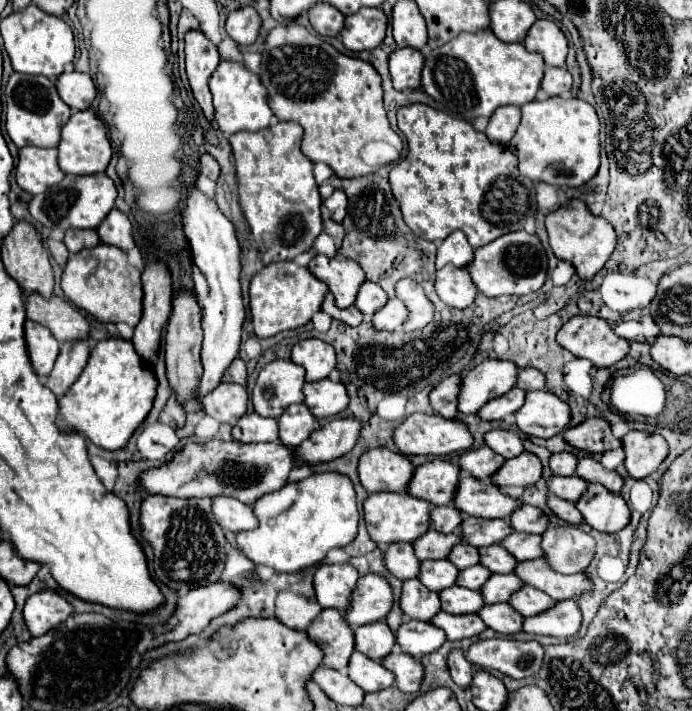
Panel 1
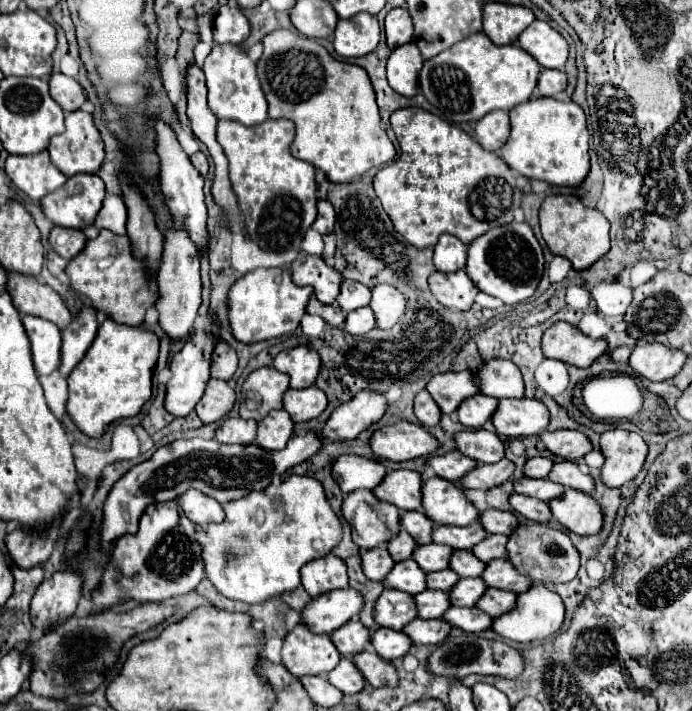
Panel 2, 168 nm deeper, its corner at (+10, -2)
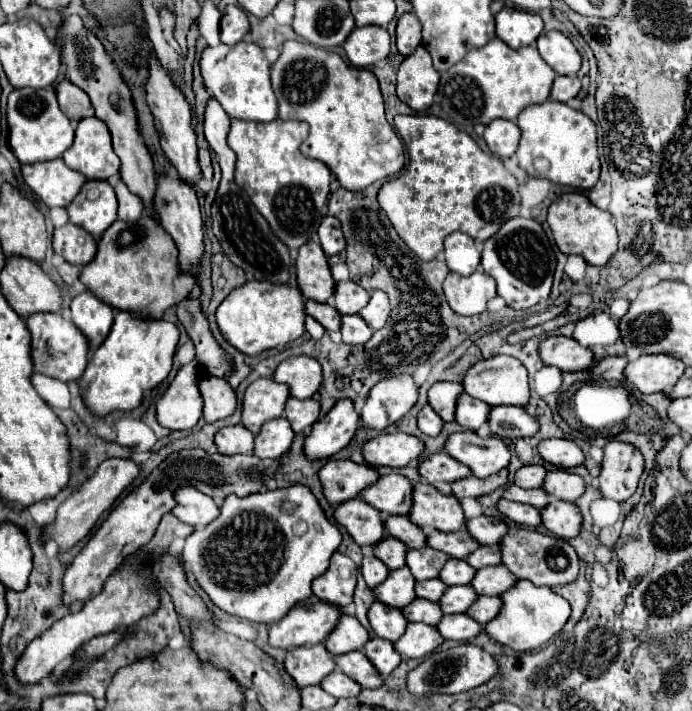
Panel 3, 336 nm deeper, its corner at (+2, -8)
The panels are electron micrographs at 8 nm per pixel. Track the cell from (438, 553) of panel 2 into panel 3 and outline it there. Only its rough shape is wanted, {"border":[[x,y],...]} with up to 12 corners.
{"border":[[410,550],[406,566],[416,580],[438,578],[450,558],[444,552]]}

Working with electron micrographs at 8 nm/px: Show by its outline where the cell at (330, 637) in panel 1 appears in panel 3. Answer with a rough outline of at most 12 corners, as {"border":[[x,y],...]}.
{"border":[[324,644],[290,648],[284,668],[298,688],[320,684],[336,664]]}

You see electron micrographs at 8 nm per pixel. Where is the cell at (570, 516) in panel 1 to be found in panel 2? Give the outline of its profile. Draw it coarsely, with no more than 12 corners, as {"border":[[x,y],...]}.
{"border":[[512,494],[508,504],[532,522],[552,518],[546,502]]}

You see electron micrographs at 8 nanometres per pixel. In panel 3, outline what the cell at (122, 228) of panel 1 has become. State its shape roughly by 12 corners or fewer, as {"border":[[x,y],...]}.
{"border":[[116,184],[118,220],[136,222],[142,218],[140,198]]}

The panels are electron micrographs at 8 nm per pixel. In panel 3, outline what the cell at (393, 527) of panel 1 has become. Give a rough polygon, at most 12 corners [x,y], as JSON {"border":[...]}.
{"border":[[362,498],[338,504],[334,518],[358,546],[390,538],[382,514]]}

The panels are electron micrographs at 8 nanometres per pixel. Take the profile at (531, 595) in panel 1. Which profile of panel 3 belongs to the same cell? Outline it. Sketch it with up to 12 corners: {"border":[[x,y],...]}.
{"border":[[480,596],[468,610],[480,624],[488,624],[502,610],[500,596]]}

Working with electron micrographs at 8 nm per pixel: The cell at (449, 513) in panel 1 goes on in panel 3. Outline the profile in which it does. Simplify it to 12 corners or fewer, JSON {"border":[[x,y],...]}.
{"border":[[388,516],[388,532],[422,550],[426,534],[408,516]]}

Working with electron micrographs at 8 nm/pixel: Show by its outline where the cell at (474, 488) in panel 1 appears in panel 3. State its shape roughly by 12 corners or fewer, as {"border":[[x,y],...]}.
{"border":[[414,484],[408,518],[424,530],[458,532],[466,518],[456,496]]}

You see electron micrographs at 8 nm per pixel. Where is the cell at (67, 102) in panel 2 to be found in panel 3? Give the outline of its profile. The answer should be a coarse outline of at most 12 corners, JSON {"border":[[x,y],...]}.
{"border":[[70,80],[56,86],[62,112],[72,122],[94,116],[88,94]]}

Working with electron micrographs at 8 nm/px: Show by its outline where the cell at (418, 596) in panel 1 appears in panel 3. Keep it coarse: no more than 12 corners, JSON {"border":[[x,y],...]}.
{"border":[[372,604],[368,620],[376,636],[396,642],[406,632],[402,608]]}

